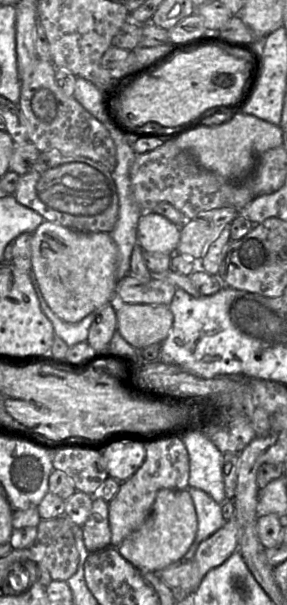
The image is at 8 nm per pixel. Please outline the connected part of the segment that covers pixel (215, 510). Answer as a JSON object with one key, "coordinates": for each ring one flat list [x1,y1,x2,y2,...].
{"coordinates":[[188,487,187,490,193,499,198,520,195,540,184,556,184,559,191,560,201,542,222,528,227,521,222,514,222,505,209,494,194,487]]}

